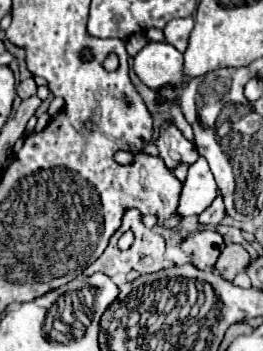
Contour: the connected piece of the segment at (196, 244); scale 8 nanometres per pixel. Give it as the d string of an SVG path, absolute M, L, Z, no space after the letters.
M202 229L202 231L196 231L192 235L188 235L182 243L180 243L180 249L184 253L192 253L196 255L198 259L202 261L194 261L194 265L198 269L206 269L206 267L212 267L222 251L222 235L216 231L216 229Z

